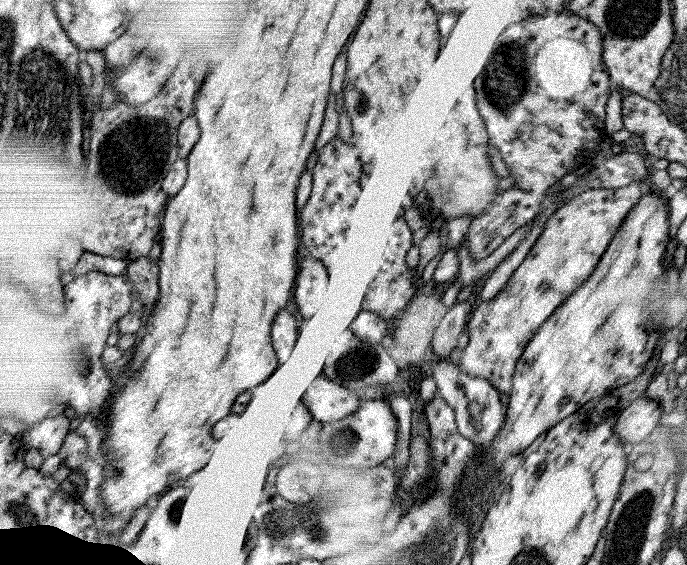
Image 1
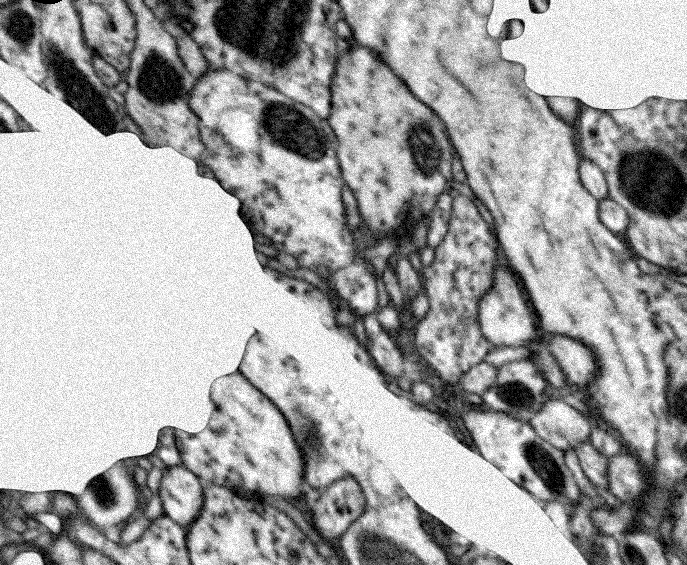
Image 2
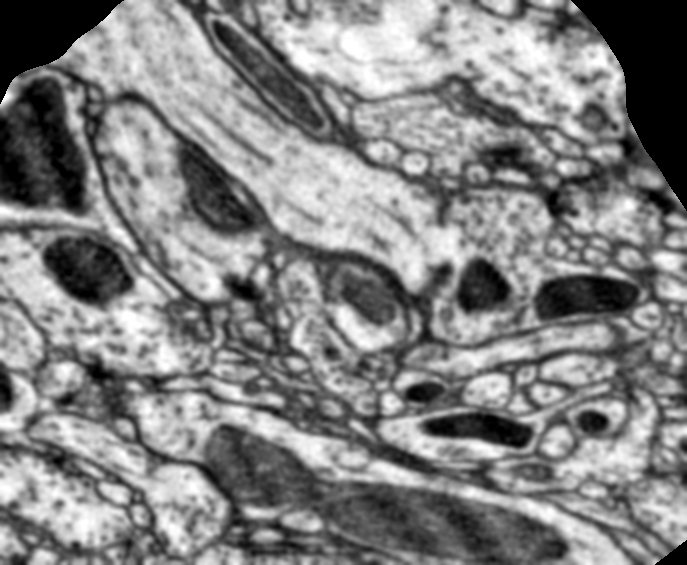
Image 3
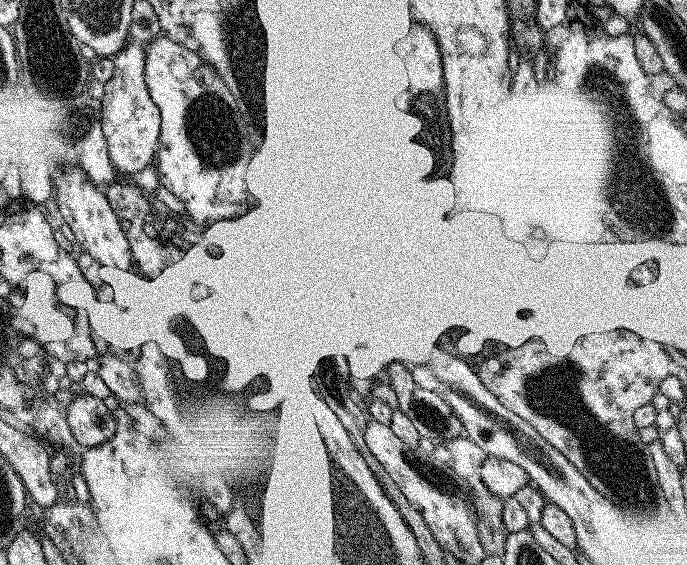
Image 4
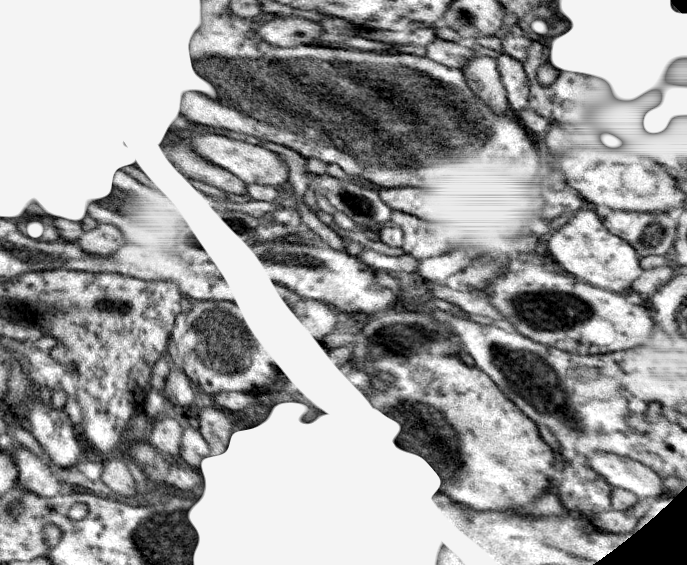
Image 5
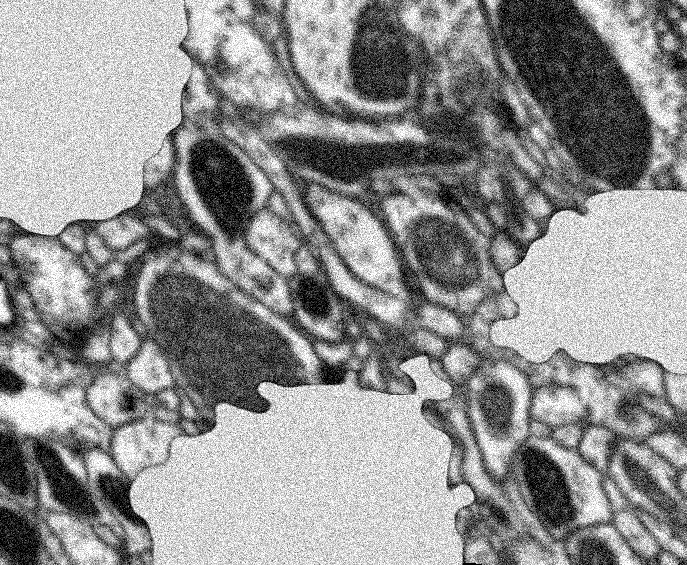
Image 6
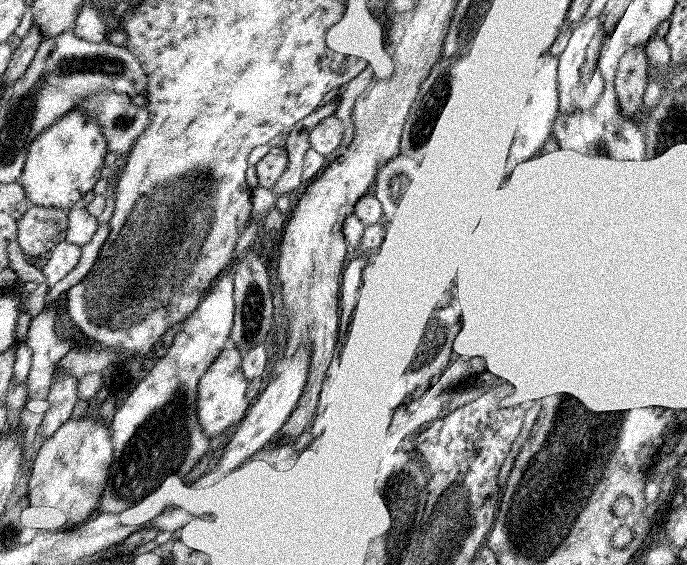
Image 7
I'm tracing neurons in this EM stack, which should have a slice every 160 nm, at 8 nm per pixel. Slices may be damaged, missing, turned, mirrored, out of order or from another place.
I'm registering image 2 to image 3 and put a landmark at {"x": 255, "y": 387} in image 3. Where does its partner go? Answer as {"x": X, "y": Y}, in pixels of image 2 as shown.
{"x": 363, "y": 316}

